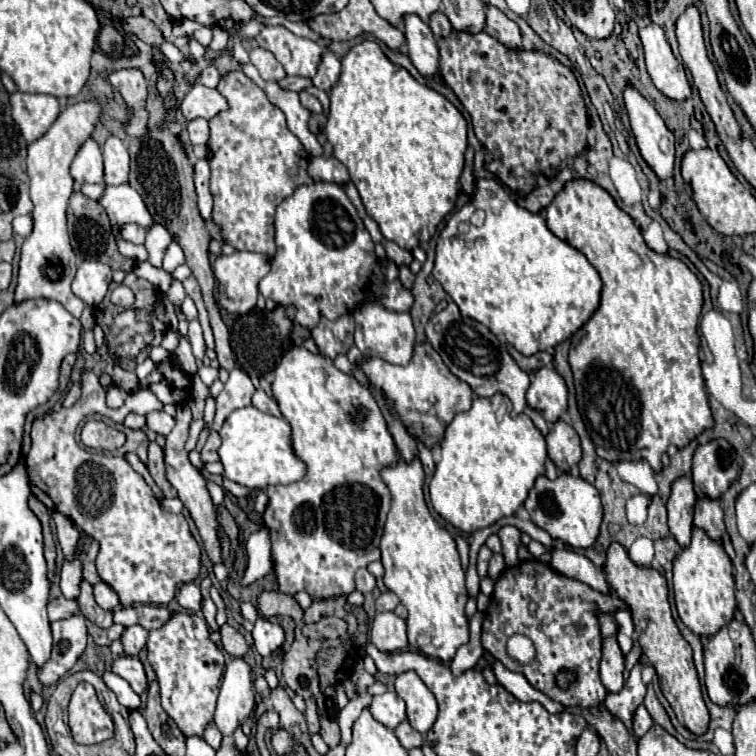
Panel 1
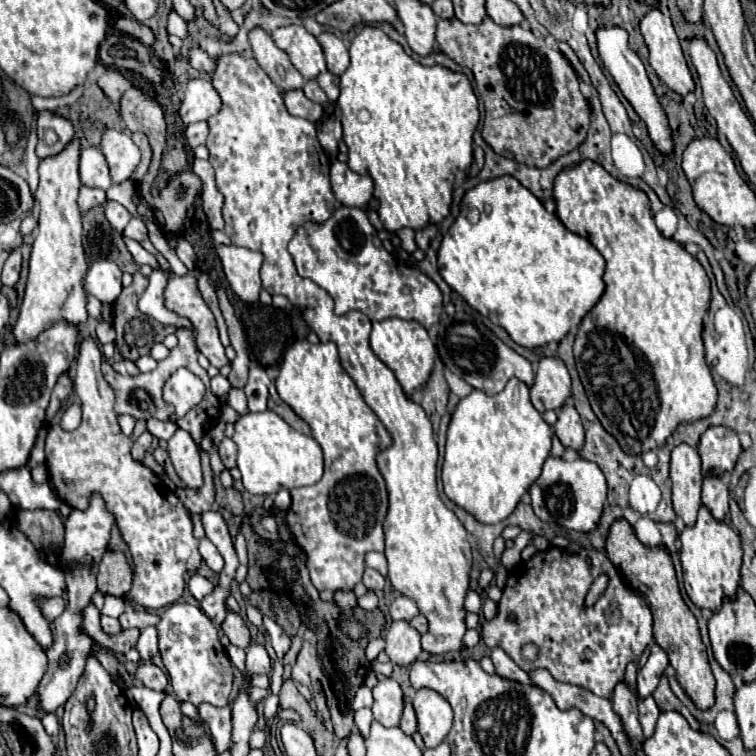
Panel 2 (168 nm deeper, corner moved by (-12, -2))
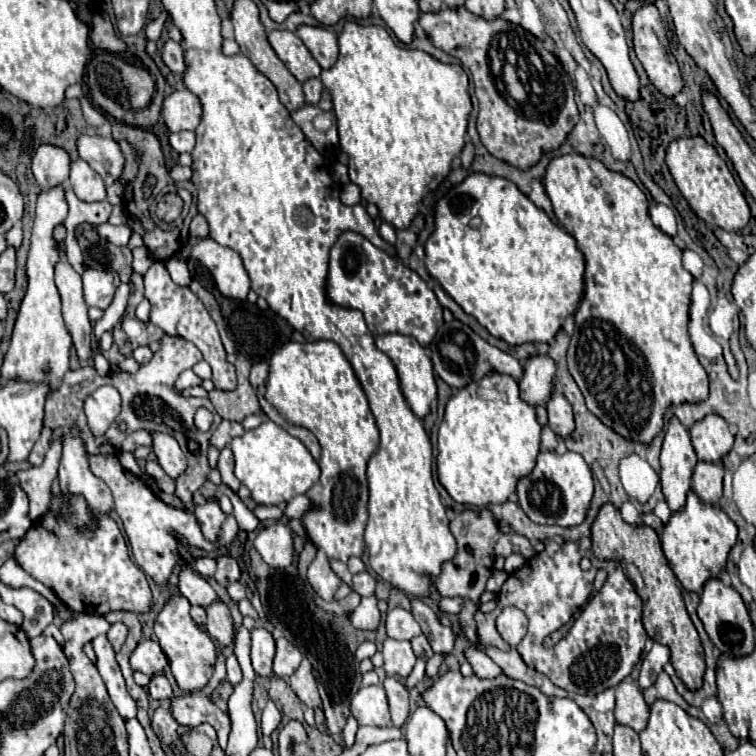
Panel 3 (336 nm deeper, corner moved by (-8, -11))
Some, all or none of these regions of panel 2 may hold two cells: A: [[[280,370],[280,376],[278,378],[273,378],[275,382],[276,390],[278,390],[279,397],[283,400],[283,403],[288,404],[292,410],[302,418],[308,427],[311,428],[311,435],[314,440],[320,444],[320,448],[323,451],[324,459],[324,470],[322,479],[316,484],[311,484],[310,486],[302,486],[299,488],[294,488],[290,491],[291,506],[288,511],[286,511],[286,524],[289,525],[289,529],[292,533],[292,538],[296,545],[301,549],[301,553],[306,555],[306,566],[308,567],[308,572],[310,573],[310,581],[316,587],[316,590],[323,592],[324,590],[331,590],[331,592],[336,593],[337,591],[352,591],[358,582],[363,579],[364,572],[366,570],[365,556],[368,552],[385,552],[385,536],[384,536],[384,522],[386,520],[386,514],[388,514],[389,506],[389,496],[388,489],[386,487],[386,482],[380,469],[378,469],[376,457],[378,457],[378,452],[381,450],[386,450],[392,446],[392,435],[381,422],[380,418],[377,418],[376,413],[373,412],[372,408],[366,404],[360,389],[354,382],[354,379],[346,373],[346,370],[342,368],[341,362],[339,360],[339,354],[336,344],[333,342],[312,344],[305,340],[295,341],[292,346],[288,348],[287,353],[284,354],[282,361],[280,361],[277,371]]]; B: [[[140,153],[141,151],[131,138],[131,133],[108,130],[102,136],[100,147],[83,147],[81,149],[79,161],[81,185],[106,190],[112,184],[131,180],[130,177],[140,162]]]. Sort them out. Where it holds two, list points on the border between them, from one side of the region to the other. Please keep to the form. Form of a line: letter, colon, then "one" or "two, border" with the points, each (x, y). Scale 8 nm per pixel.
A: one
B: two, border (99, 147), (107, 162), (110, 178), (113, 183)

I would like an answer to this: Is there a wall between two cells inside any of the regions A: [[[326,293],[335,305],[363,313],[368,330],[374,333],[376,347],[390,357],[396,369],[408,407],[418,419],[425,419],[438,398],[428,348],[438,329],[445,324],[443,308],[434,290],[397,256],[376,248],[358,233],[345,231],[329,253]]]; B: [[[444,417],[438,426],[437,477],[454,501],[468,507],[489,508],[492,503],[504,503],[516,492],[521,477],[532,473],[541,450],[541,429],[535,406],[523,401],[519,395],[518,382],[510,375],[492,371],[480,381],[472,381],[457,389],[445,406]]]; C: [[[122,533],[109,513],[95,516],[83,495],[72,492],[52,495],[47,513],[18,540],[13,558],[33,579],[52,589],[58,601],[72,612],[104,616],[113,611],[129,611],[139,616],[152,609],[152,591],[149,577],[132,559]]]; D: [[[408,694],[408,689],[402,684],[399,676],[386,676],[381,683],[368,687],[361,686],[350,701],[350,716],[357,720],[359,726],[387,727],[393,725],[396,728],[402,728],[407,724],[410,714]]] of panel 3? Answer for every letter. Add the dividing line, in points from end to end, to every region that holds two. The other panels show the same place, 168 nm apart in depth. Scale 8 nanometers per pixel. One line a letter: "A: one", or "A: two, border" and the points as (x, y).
A: two, border (375, 336), (388, 332), (398, 332), (412, 336), (427, 349)
B: one
C: one
D: two, border (381, 683), (387, 699), (390, 722), (392, 724)

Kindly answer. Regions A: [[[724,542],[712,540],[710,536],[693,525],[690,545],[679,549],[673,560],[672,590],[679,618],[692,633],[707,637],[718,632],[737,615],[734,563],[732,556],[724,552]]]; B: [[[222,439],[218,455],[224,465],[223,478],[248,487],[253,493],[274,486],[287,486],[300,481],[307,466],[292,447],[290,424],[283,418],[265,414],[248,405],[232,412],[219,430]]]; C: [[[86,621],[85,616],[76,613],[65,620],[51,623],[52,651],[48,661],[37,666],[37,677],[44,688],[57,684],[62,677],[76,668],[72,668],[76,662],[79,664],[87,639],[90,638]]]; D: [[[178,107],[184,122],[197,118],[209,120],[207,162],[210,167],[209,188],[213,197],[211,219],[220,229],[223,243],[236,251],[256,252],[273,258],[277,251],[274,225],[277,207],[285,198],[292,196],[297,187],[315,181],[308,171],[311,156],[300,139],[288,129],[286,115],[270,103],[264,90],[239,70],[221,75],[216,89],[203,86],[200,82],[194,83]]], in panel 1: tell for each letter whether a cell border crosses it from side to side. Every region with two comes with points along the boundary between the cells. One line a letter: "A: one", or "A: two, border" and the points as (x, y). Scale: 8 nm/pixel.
A: one
B: one
C: one
D: two, border (215, 90), (225, 100), (227, 106), (209, 121)

